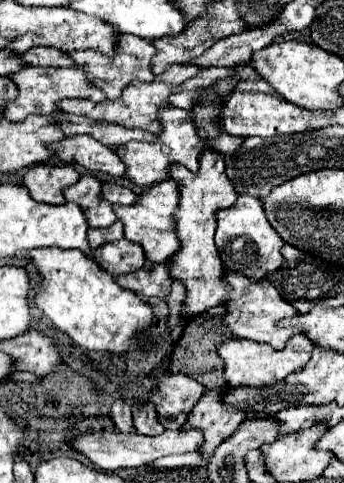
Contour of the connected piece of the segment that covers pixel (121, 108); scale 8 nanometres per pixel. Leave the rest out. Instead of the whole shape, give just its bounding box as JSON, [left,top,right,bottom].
[59,65,203,135]

